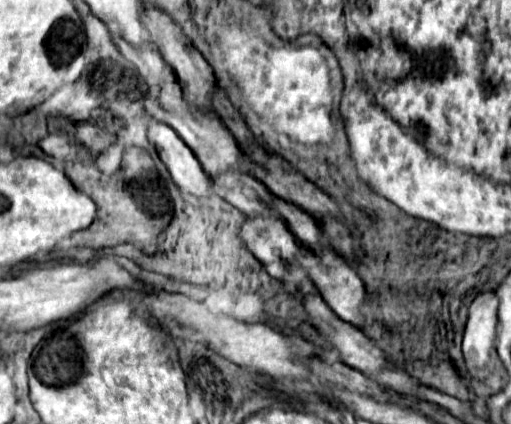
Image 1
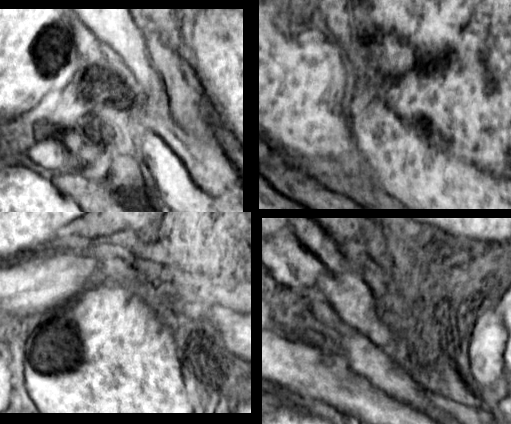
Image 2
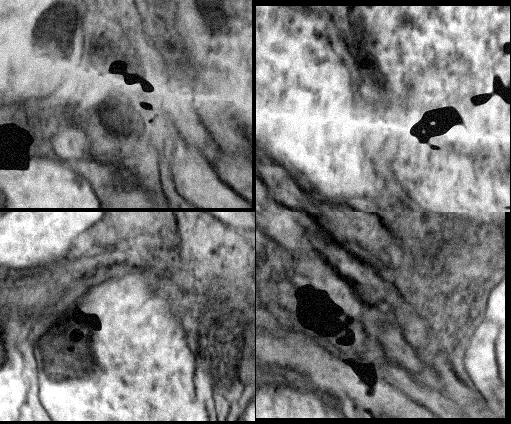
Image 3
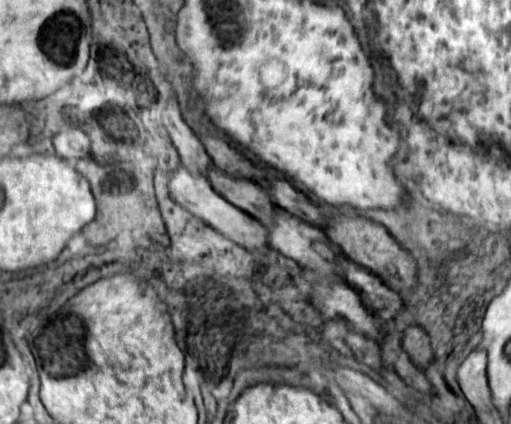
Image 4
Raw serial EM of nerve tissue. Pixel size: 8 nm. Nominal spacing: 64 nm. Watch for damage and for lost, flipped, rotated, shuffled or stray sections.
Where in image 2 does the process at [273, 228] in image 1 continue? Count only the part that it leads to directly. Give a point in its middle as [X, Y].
[289, 265]

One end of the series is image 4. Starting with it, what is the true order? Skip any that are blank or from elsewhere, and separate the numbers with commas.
4, 3, 2, 1

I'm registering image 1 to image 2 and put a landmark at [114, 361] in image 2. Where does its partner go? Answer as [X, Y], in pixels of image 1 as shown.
[119, 373]

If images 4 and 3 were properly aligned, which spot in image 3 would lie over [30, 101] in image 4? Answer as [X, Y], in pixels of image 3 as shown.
[34, 100]

